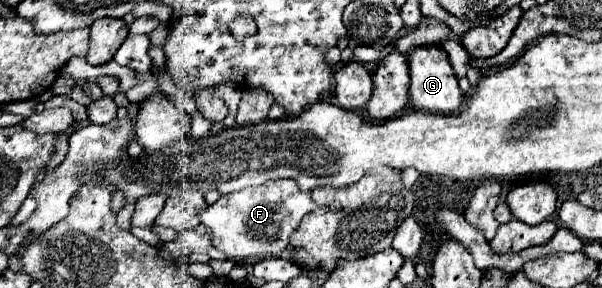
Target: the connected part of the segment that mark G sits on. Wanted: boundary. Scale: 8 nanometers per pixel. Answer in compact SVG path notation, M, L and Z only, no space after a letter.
M438 44L432 46L420 46L410 52L408 56L410 64L410 106L416 110L426 110L432 114L454 114L458 112L464 96L458 88L458 78L452 72L452 66L448 64L448 56L444 56L444 50L438 48Z

